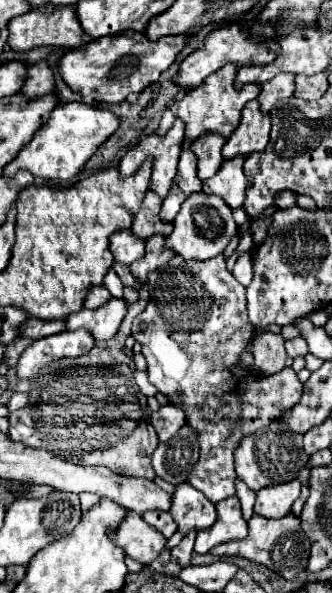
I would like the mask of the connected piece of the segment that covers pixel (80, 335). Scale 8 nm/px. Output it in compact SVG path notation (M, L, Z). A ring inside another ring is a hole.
M86 329L64 331L64 333L58 333L58 335L52 335L52 337L38 339L22 353L18 367L16 367L18 375L24 377L24 379L34 377L34 375L38 375L38 371L44 365L54 363L62 357L84 355L94 345L96 345L96 339Z

